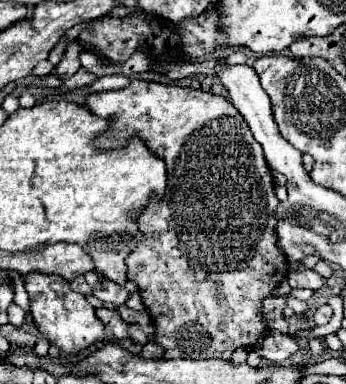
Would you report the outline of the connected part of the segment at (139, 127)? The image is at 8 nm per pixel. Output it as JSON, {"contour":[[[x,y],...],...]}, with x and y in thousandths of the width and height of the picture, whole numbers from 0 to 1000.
{"contour":[[[384,206],[373,227],[344,232],[344,237],[298,237],[298,242],[269,242],[251,253],[251,284],[263,284],[275,299],[286,305],[321,305],[327,320],[315,331],[315,341],[286,357],[280,383],[350,383],[361,378],[361,367],[379,352],[402,352],[442,398],[454,398],[477,430],[483,430],[483,461],[488,461],[488,492],[477,492],[477,523],[442,523],[442,534],[431,534],[431,544],[413,555],[408,565],[408,602],[413,602],[413,638],[402,638],[396,648],[379,654],[379,664],[367,669],[367,727],[390,732],[402,747],[402,768],[408,784],[419,789],[442,852],[448,852],[448,872],[442,872],[442,893],[460,898],[471,909],[471,935],[506,935],[506,930],[535,930],[535,935],[645,935],[662,940],[673,914],[685,904],[731,904],[743,893],[760,888],[766,862],[772,862],[772,831],[754,826],[754,784],[766,773],[777,773],[812,732],[824,732],[824,721],[835,716],[835,680],[818,664],[812,643],[801,638],[801,534],[806,518],[795,513],[795,482],[789,482],[789,456],[783,440],[760,409],[760,388],[754,378],[731,362],[731,346],[720,336],[720,326],[708,320],[702,299],[673,279],[673,268],[662,268],[650,253],[633,247],[610,247],[575,232],[546,232],[546,227],[512,227],[512,221],[471,221],[471,216],[442,216],[442,211],[413,211],[413,206]]]}

